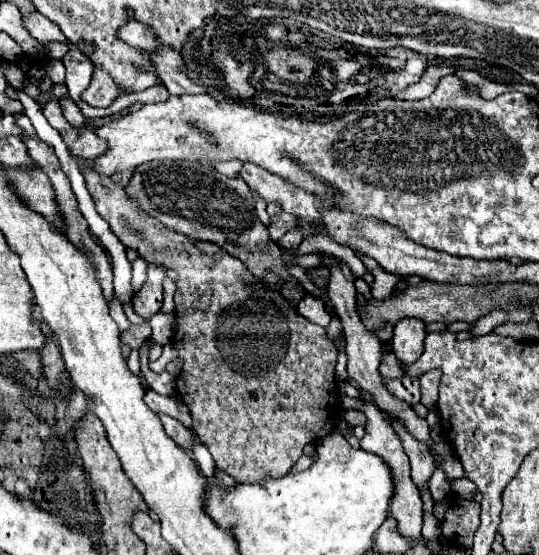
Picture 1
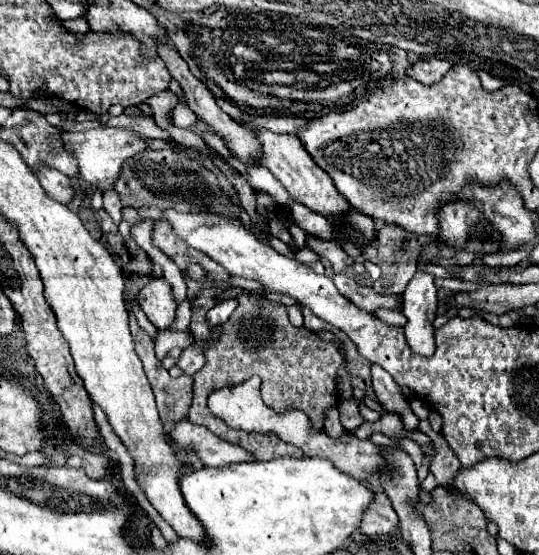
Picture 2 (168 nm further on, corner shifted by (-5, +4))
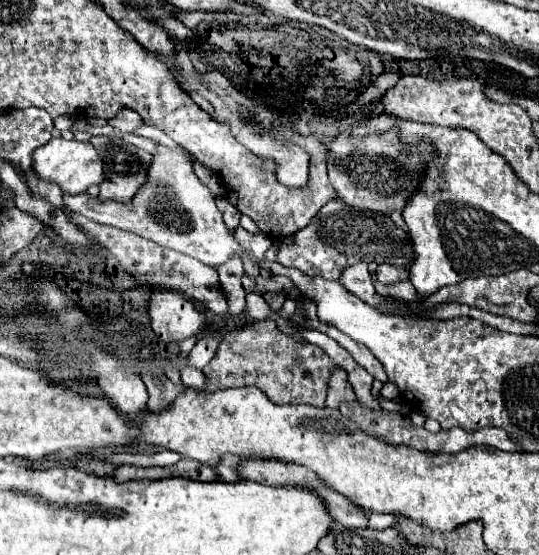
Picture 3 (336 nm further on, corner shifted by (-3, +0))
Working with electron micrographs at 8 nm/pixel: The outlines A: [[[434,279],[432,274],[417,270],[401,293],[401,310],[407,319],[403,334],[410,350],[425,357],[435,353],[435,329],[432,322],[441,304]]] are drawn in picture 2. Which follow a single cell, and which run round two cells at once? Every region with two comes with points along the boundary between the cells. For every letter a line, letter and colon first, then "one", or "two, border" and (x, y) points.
A: one

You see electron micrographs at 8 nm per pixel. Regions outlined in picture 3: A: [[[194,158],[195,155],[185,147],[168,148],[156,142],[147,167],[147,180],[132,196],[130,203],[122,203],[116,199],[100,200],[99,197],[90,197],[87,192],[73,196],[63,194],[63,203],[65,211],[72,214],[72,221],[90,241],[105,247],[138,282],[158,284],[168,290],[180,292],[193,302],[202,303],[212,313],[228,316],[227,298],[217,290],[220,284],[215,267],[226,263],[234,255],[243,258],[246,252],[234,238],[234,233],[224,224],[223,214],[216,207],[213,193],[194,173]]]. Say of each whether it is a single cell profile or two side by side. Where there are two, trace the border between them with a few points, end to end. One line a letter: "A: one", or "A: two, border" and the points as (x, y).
A: two, border (72, 215), (78, 213), (101, 224), (139, 234), (158, 245), (182, 252), (214, 268)

